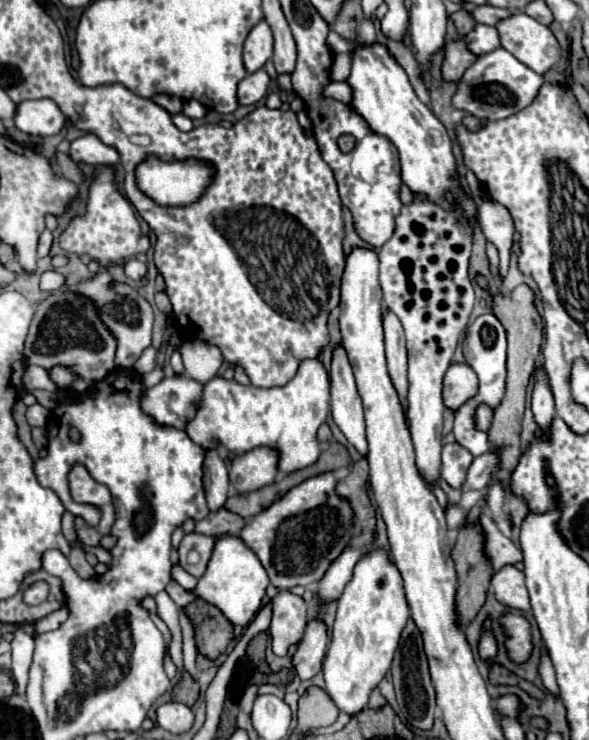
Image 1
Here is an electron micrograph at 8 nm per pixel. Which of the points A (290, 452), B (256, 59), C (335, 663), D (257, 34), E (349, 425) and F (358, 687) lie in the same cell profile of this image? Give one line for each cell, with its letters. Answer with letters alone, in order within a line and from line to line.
A
B D
C F
E

